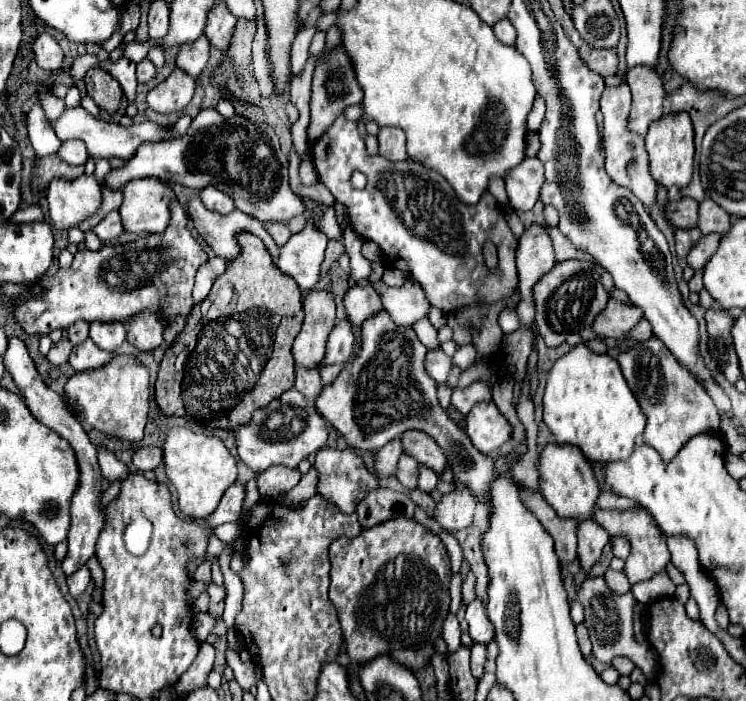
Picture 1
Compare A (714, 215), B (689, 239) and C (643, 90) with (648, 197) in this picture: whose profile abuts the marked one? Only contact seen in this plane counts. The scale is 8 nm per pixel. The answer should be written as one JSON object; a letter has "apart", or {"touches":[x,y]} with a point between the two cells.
{"A":"apart","B":"apart","C":{"touches":[629,113]}}

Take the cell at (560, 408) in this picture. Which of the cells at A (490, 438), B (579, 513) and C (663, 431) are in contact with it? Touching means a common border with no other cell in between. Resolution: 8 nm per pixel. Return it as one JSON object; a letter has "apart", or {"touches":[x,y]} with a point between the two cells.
{"A":"apart","B":{"touches":[578,448]},"C":{"touches":[634,396]}}

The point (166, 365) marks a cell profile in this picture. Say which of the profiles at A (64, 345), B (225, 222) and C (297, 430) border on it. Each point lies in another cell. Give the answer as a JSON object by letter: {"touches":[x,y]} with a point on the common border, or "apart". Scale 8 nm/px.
{"A":"apart","B":{"touches":[257,237]},"C":{"touches":[261,407]}}

